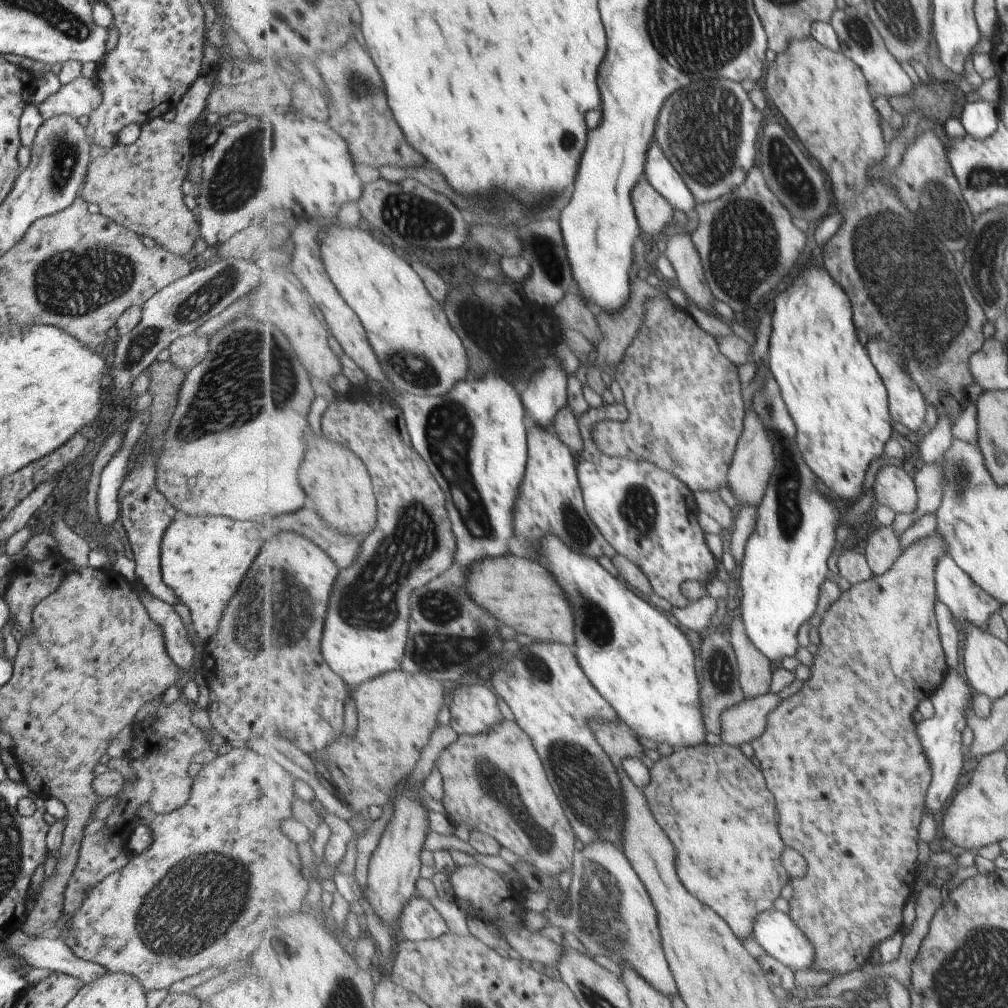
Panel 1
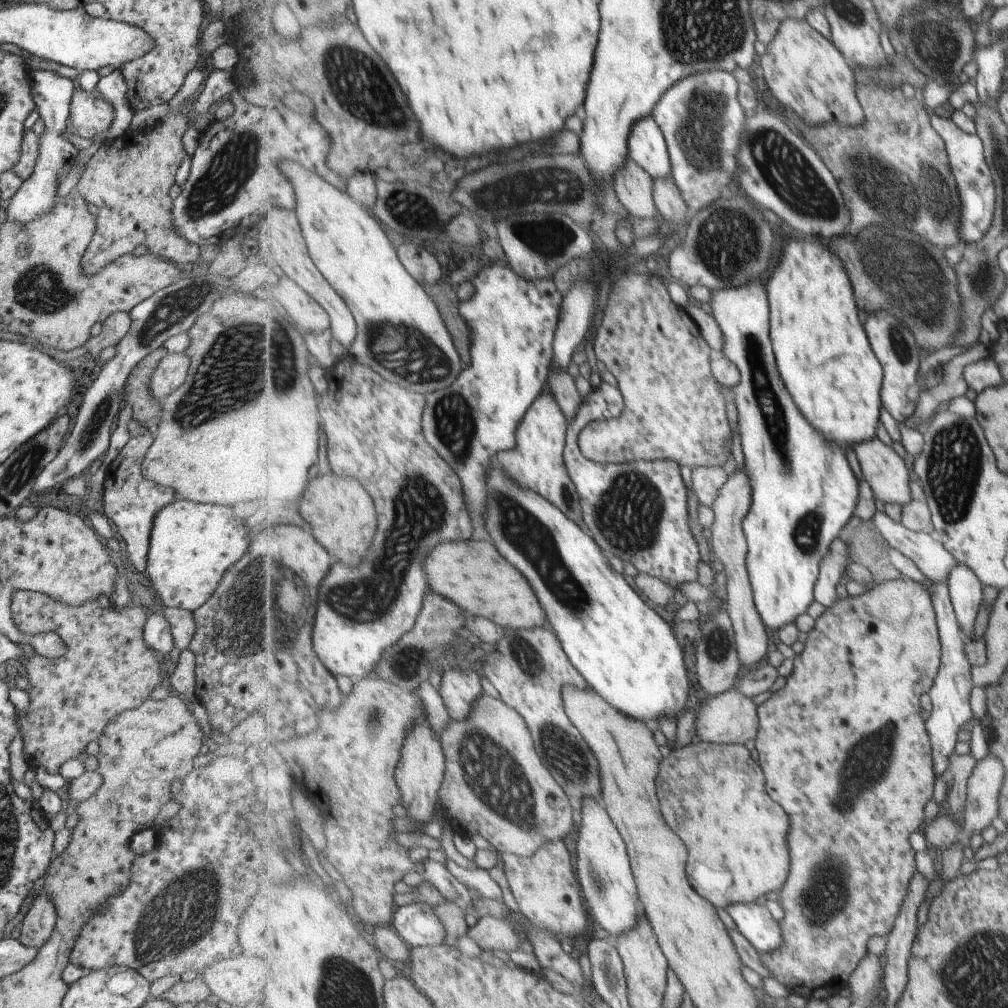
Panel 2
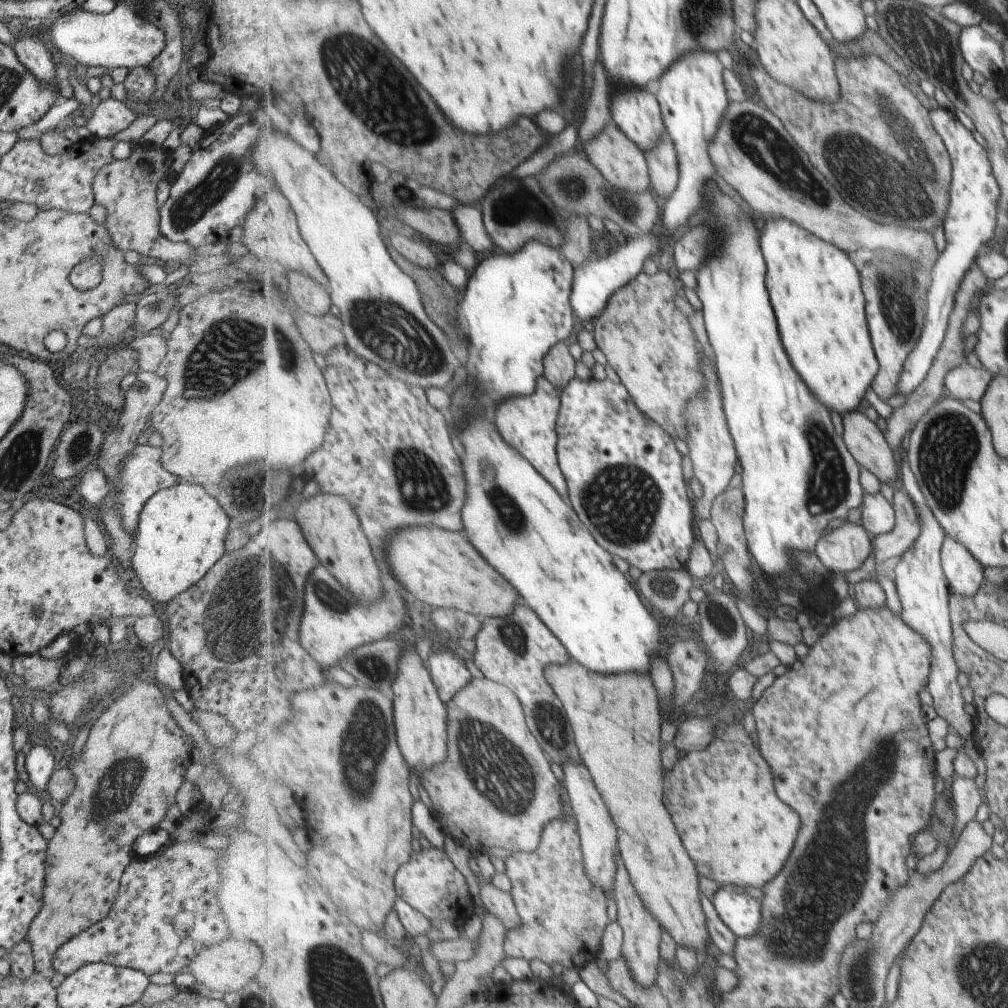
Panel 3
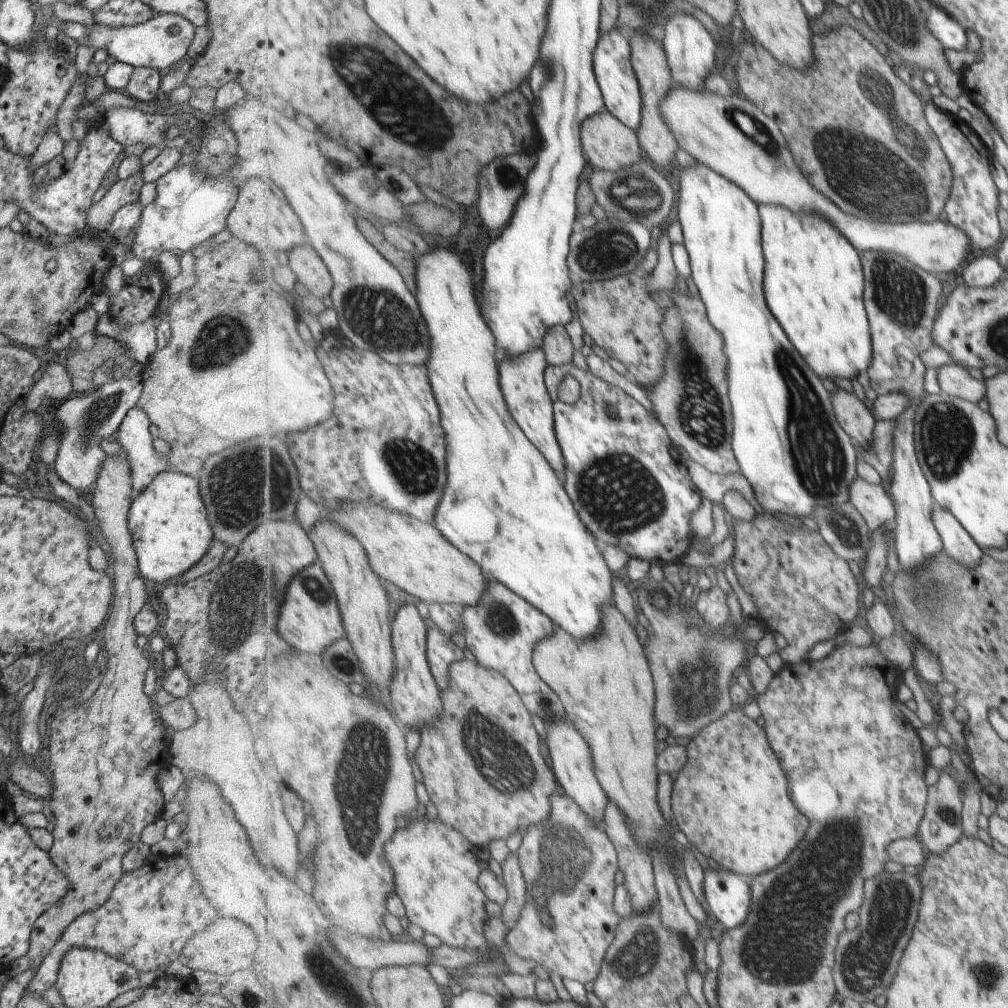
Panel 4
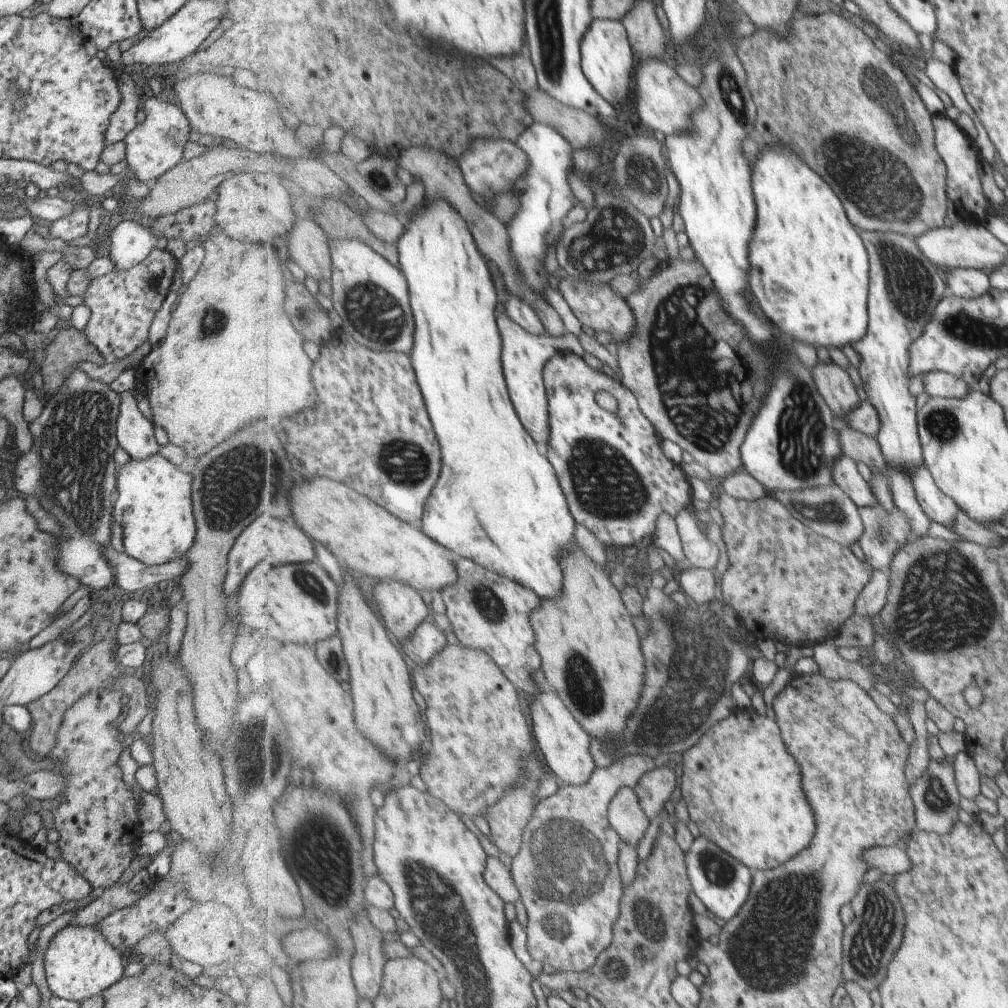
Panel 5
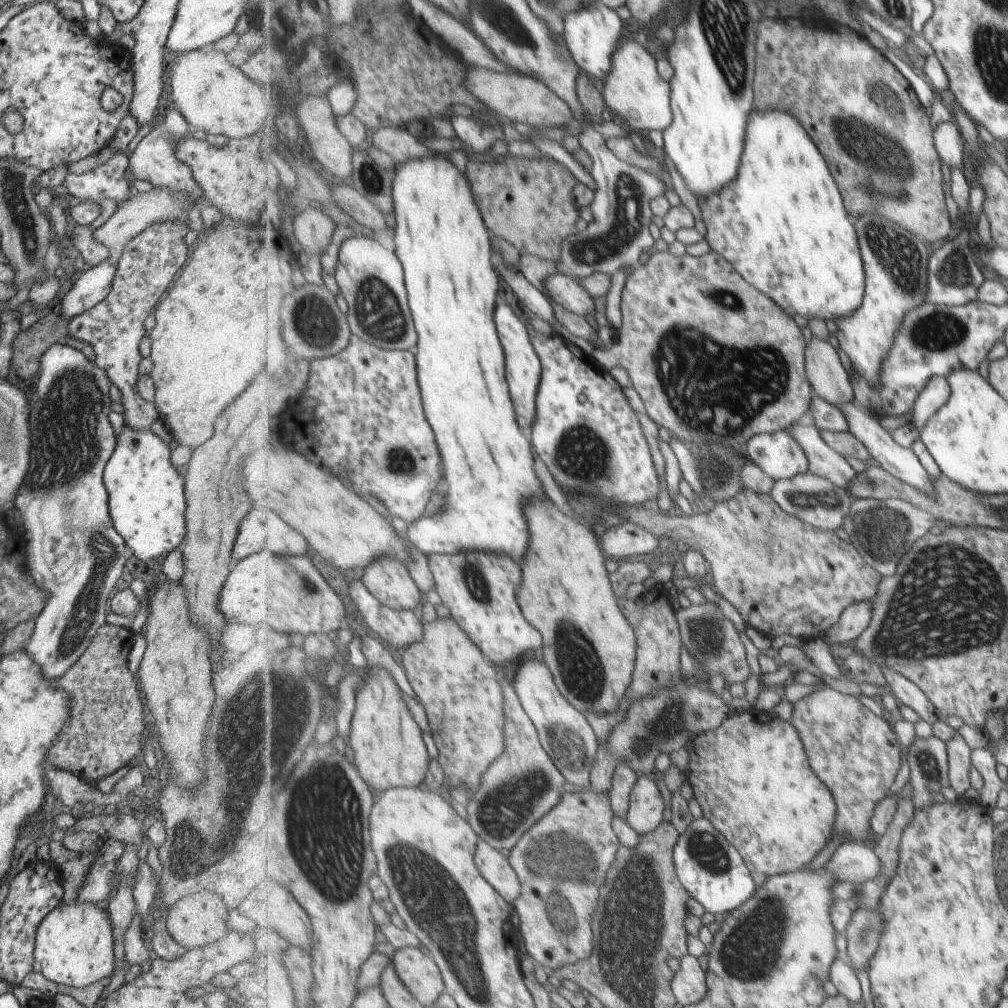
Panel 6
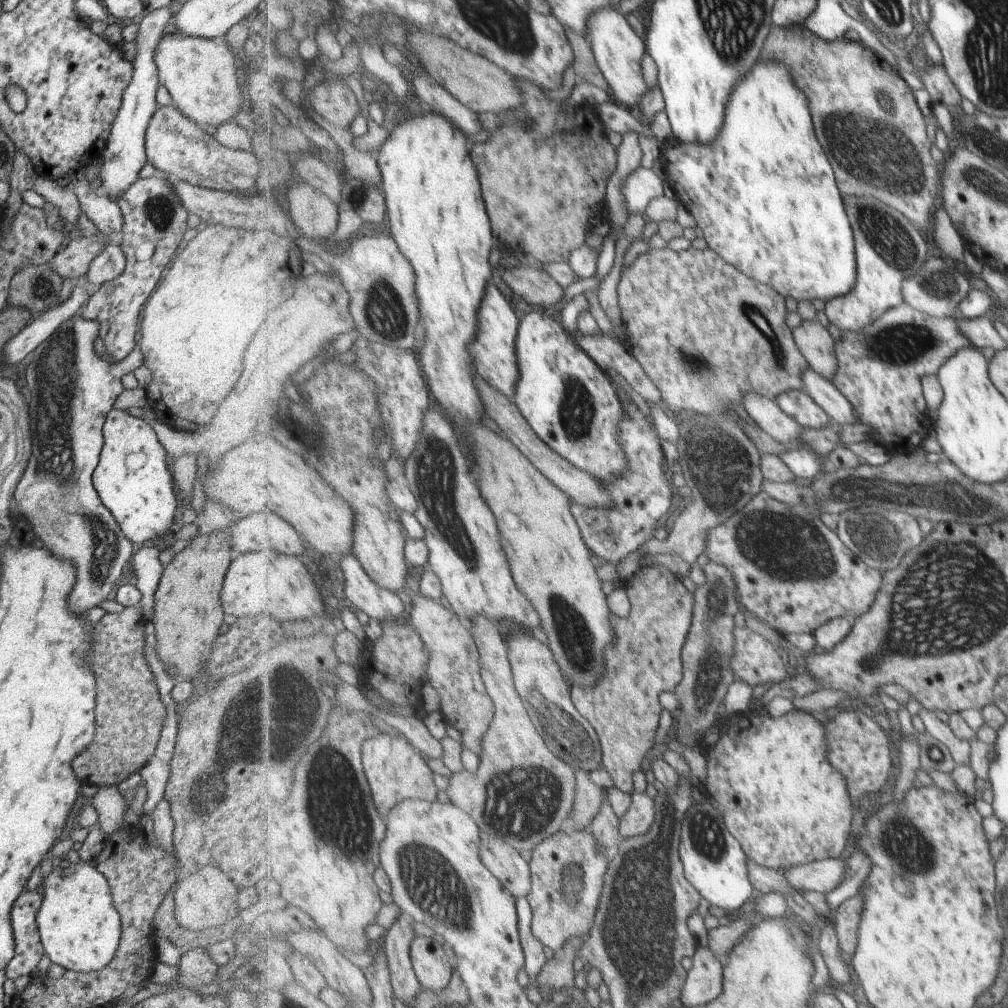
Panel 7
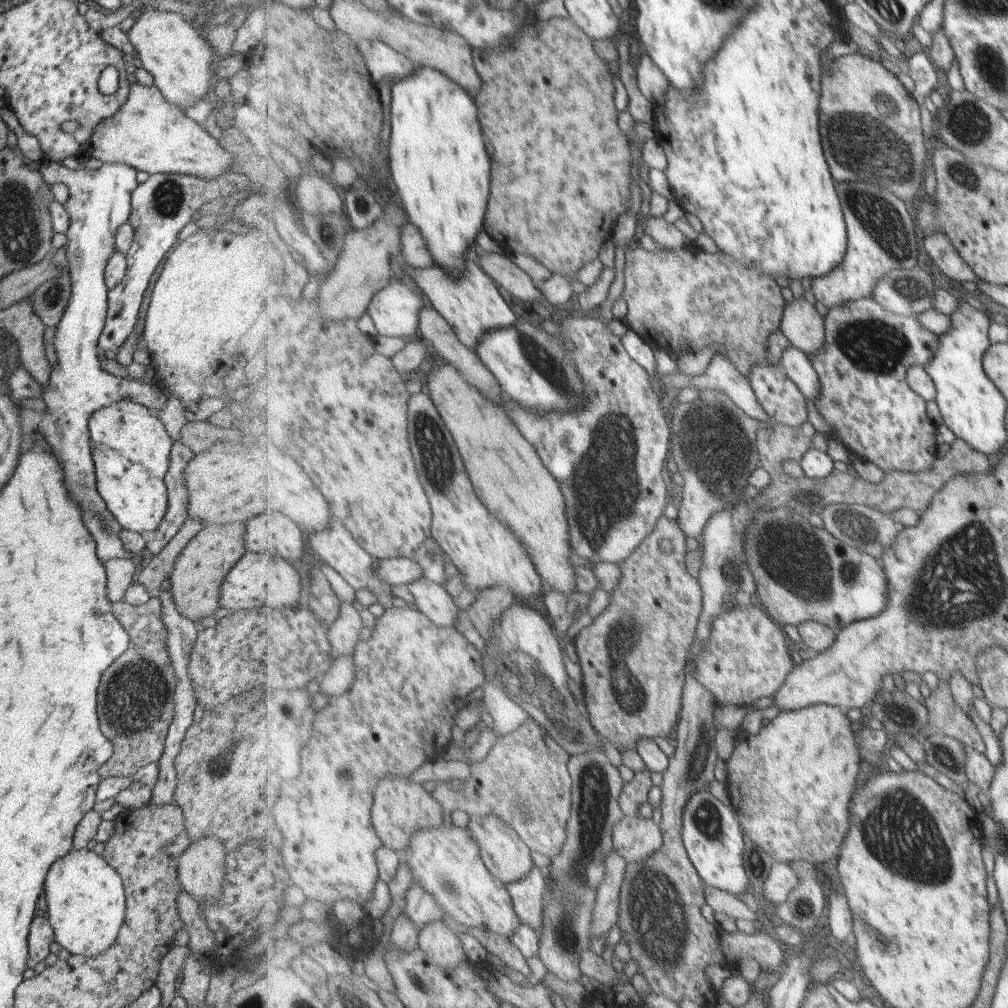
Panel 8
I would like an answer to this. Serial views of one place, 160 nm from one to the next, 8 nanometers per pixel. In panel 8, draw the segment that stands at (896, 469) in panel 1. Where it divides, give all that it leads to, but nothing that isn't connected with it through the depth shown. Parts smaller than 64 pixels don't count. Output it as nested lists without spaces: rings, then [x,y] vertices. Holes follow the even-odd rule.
[[[803,296],[786,303],[781,331],[791,345],[806,352],[808,356],[824,349],[824,318]]]

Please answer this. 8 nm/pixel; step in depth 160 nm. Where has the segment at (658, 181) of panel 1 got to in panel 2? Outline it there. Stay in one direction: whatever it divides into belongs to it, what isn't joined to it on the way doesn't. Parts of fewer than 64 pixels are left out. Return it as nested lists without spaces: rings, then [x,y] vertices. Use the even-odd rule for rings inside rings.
[[[654,115],[639,119],[630,136],[629,156],[655,179],[673,179],[669,147]]]

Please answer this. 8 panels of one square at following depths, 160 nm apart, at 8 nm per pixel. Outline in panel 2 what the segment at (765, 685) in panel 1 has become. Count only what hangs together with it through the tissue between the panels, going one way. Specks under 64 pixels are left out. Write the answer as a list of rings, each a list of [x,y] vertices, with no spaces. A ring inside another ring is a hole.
[[[744,466],[740,472],[731,474],[730,479],[723,486],[712,506],[714,522],[711,526],[711,545],[714,555],[724,566],[723,570],[727,578],[727,608],[736,630],[740,659],[742,664],[751,664],[749,666],[753,667],[761,664],[761,662],[766,662],[773,637],[756,607],[754,588],[748,569],[748,542],[744,533],[743,521],[749,514],[751,503],[752,486]]]

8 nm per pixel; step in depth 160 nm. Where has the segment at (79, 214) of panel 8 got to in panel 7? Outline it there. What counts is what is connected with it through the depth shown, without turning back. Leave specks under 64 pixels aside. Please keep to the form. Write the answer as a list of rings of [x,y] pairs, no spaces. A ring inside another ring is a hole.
[[[168,6],[155,8],[149,14],[142,14],[137,23],[137,37],[134,39],[135,57],[132,61],[132,75],[129,84],[122,90],[122,101],[117,111],[115,120],[110,126],[109,134],[105,139],[103,147],[103,160],[100,166],[100,186],[95,190],[99,196],[105,196],[111,202],[123,194],[137,179],[137,173],[146,164],[144,153],[144,132],[151,118],[151,113],[155,110],[155,90],[157,90],[158,80],[153,54],[157,50],[157,44],[163,34],[167,34],[172,27],[173,18]],[[79,313],[61,322],[53,334],[40,342],[29,354],[25,363],[25,384],[31,392],[28,403],[28,427],[31,432],[31,456],[23,472],[21,482],[15,490],[15,510],[31,522],[35,536],[51,550],[53,556],[73,560],[77,570],[75,588],[69,594],[69,608],[79,614],[83,610],[98,606],[105,600],[123,567],[136,549],[128,538],[123,536],[106,506],[100,501],[98,492],[92,485],[92,472],[98,461],[102,447],[102,430],[106,414],[123,392],[121,376],[132,372],[142,364],[142,352],[138,347],[117,363],[107,364],[105,358],[99,358],[93,351],[93,340],[98,336],[98,326],[93,320],[83,318]],[[39,492],[49,496],[55,492],[55,498],[37,498]]]

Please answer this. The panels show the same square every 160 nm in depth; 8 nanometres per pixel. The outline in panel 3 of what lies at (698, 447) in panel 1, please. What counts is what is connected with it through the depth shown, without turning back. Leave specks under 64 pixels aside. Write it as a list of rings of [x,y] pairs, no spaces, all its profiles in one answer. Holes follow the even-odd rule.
[[[658,271],[654,275],[641,272],[612,294],[603,312],[592,320],[592,333],[597,347],[605,354],[608,364],[622,383],[626,384],[638,407],[650,419],[655,419],[672,437],[686,442],[686,408],[691,399],[702,395],[706,390],[706,377],[702,373],[701,350],[687,320],[687,313],[677,308],[673,302],[679,286],[679,280],[667,271]]]

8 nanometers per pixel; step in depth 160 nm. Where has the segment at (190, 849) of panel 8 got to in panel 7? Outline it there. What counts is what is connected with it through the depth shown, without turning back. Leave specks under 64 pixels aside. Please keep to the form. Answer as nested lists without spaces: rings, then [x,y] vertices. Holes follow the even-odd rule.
[[[212,865],[200,866],[193,874],[179,877],[171,895],[175,904],[175,921],[182,929],[205,930],[203,922],[227,922],[237,912],[237,888],[231,884],[227,874]]]

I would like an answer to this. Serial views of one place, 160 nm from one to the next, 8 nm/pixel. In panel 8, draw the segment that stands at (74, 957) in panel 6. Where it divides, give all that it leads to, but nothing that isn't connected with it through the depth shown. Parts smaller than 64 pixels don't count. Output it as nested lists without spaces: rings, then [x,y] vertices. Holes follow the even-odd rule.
[[[88,849],[69,850],[47,869],[44,876],[46,918],[54,941],[70,955],[94,957],[114,942],[122,925],[125,895],[120,876],[101,856]]]

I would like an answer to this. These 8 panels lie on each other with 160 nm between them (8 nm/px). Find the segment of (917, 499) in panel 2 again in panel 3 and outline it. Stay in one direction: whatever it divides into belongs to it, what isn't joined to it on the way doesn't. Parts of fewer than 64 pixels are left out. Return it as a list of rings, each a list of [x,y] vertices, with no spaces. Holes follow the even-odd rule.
[[[898,487],[892,502],[896,512],[892,531],[876,536],[873,541],[875,566],[885,561],[900,558],[920,535],[920,516],[910,499],[909,493]]]

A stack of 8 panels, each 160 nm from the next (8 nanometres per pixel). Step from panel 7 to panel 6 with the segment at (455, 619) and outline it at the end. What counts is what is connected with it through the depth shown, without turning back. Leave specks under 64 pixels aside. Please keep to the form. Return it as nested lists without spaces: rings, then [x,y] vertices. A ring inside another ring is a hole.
[[[437,617],[423,626],[422,641],[412,644],[401,654],[402,664],[406,668],[410,686],[421,700],[431,724],[431,734],[439,752],[437,760],[449,781],[447,789],[463,782],[468,786],[469,792],[473,793],[482,786],[481,774],[505,750],[505,693],[491,660],[453,617]]]

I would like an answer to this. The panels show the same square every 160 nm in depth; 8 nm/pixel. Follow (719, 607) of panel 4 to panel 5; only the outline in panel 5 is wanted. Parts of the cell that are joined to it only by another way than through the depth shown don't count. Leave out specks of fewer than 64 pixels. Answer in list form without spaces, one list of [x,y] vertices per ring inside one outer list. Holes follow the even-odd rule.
[[[687,564],[681,574],[679,584],[681,591],[688,597],[690,602],[703,604],[714,600],[717,592],[715,574],[709,569]]]

